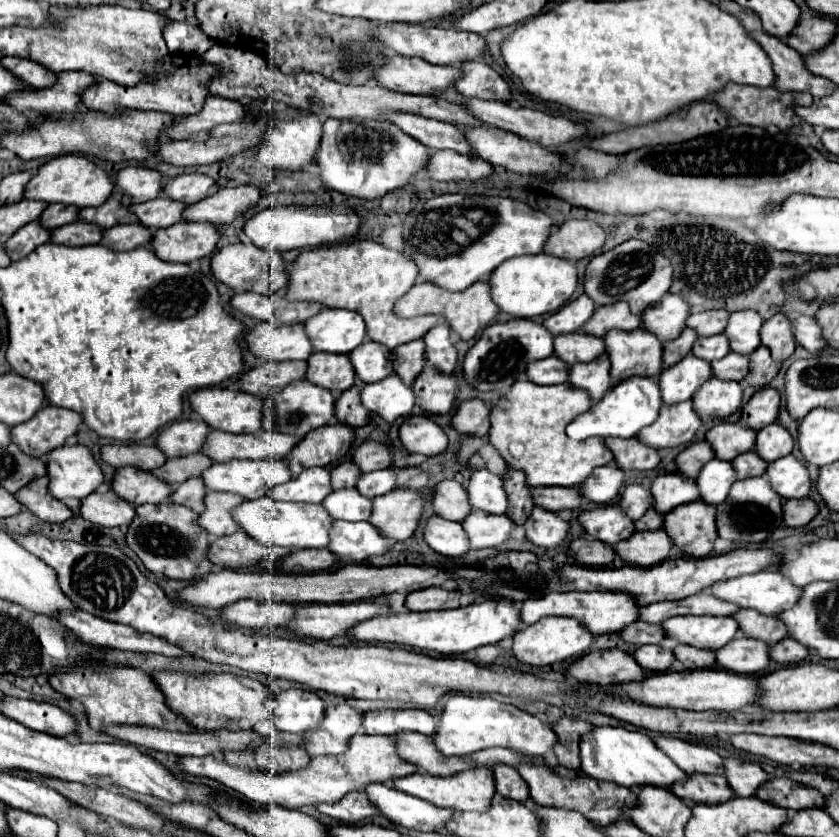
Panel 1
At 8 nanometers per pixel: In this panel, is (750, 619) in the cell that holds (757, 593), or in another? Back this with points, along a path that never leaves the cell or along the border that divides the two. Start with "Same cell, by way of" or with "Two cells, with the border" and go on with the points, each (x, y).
Two cells, with the border (741, 609), (753, 608), (762, 612), (762, 614), (779, 616)

